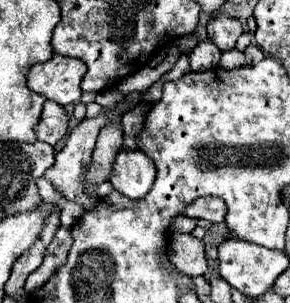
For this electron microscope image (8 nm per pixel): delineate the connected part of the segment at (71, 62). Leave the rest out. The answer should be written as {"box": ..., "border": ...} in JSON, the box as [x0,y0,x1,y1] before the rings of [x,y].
{"box":[28,54,86,106],"border":[[[54,54],[48,62],[34,64],[30,68],[28,88],[60,106],[68,106],[80,100],[80,82],[84,74],[86,64],[82,60]]]}

